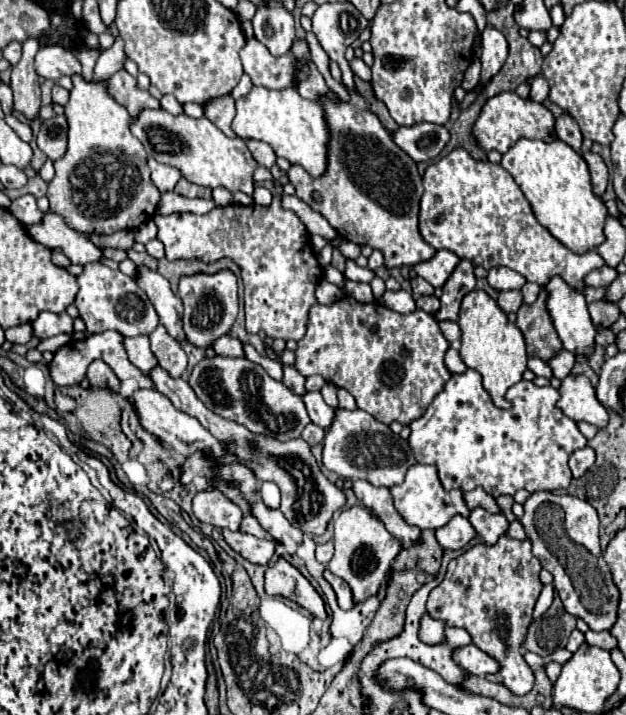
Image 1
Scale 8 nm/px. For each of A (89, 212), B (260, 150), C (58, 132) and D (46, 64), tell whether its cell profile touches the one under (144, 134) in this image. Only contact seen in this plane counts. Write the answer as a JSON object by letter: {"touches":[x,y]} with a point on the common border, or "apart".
{"A":{"touches":[138,139]},"B":{"touches":[250,153]},"C":"apart","D":"apart"}

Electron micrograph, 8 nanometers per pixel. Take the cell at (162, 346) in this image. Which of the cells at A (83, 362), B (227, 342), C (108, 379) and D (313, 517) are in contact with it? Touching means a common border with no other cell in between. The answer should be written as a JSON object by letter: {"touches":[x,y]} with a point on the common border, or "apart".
{"A":"apart","B":"apart","C":"apart","D":{"touches":[168,372]}}

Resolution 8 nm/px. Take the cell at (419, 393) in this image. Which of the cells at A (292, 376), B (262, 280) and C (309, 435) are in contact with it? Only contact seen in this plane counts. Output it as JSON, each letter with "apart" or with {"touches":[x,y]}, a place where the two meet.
{"A":{"touches":[299,372]},"B":{"touches":[307,320]},"C":"apart"}

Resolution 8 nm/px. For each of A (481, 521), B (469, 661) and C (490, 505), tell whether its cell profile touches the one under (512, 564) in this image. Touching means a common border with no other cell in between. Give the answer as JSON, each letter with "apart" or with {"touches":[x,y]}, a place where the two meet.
{"A":{"touches":[496,541]},"B":{"touches":[488,654]},"C":"apart"}

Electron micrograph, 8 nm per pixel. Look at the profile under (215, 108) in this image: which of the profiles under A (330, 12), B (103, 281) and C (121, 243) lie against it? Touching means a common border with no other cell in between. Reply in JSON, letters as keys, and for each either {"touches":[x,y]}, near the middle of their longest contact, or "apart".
{"A":"apart","B":"apart","C":"apart"}

